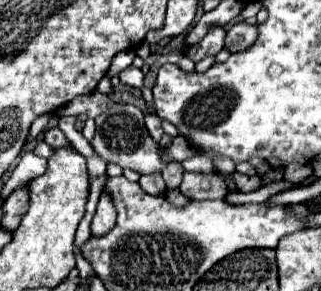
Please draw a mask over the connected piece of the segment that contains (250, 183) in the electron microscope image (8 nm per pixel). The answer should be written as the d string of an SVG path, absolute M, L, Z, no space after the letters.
M234 171L230 175L230 179L236 183L236 187L242 191L242 193L248 193L248 191L256 191L260 187L260 177L248 177L248 175L242 175L238 171Z

